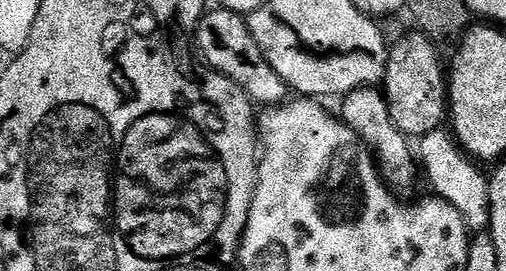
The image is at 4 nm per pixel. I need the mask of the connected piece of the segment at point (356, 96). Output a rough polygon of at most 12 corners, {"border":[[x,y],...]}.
{"border":[[380,88],[340,98],[340,120],[368,145],[394,195],[417,185],[410,138]]}

